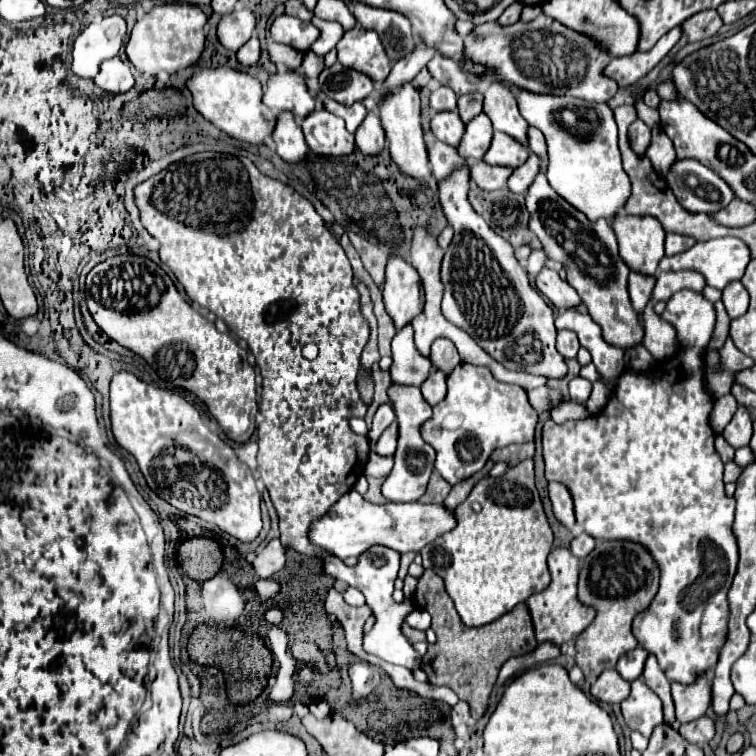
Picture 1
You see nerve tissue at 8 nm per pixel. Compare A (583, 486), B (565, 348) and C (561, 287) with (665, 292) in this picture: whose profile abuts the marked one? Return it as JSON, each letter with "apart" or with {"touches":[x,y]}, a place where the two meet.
{"A":{"touches":[682,289]},"B":"apart","C":"apart"}

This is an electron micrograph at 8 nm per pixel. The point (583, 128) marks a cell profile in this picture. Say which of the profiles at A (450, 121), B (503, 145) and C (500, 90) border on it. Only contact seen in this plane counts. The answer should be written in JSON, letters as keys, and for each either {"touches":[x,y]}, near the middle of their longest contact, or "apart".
{"A":"apart","B":"apart","C":{"touches":[520,111]}}

